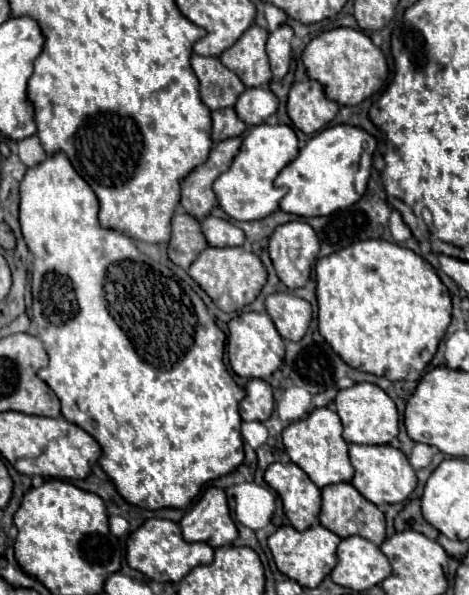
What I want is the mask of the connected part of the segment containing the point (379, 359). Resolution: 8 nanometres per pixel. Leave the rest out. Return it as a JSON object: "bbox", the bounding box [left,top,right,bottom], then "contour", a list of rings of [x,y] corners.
{"bbox":[316,239,452,379],"contour":[[[366,239],[316,261],[316,299],[318,331],[350,367],[386,377],[406,379],[410,371],[422,371],[434,357],[440,339],[450,325],[452,303],[446,287],[430,263],[414,251],[383,239]]]}

